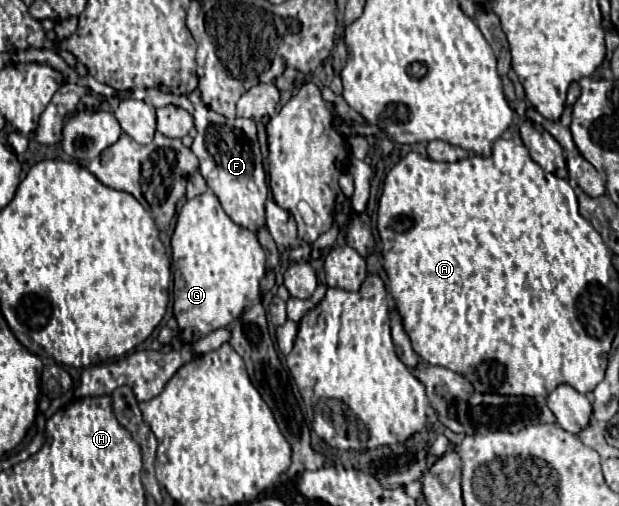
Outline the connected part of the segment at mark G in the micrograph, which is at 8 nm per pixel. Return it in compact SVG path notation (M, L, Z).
M212 190L182 206L172 234L173 312L182 342L192 344L192 336L206 336L236 320L258 298L264 274L266 254L256 234L234 224Z

